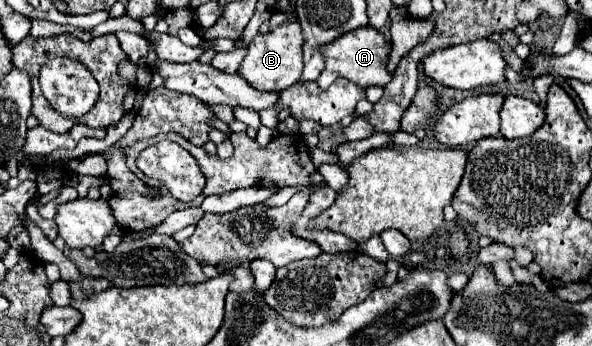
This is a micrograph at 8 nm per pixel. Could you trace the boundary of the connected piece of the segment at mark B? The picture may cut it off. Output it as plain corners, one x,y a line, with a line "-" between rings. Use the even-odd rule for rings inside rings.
285,22
277,28
271,28
267,34
259,34
253,42
247,44
247,56
239,64
239,76
245,78
257,90
275,90
281,92
299,82
303,72
303,36
297,22

